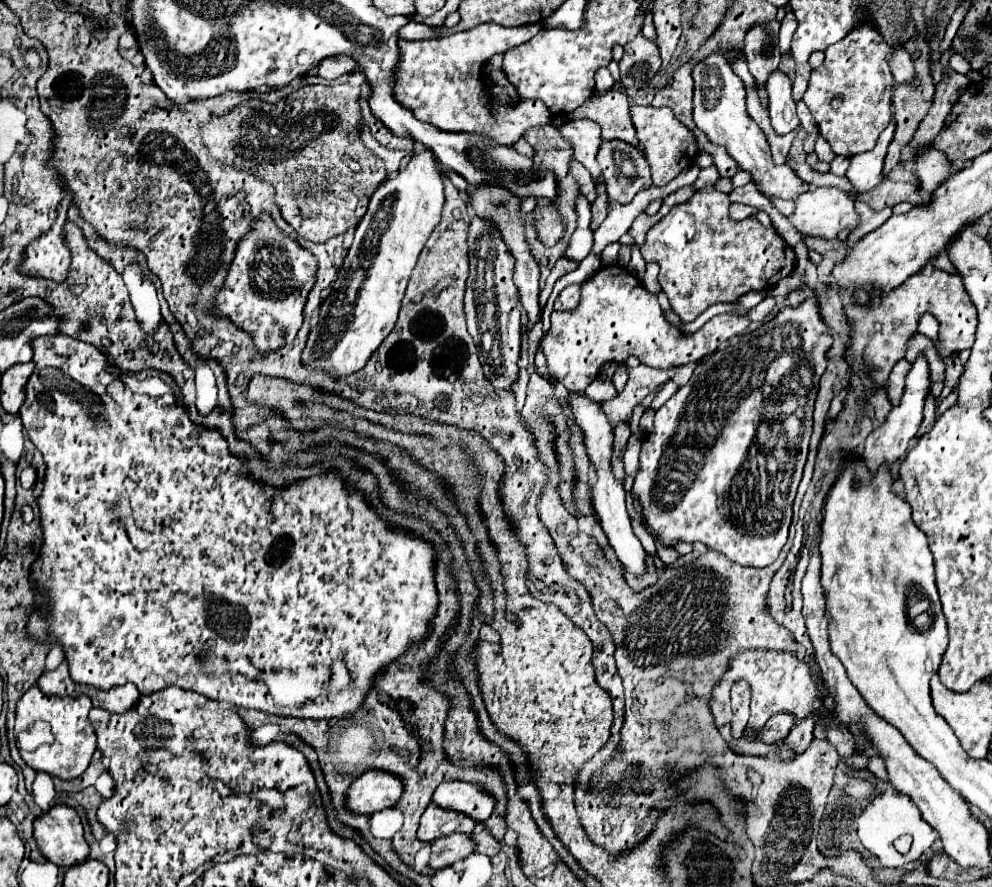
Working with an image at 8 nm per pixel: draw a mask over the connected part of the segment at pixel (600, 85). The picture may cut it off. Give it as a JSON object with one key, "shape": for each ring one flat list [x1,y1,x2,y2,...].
{"shape":[[600,68,595,74,595,89,603,95,610,90,615,81,607,68]]}

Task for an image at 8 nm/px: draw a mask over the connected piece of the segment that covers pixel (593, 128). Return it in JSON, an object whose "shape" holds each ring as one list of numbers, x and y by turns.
{"shape":[[573,120,573,128,571,128,571,122,567,122,565,126,559,128,559,132,563,134,565,140,569,140,573,144,575,158,589,170,593,182,597,184,601,178,601,168,595,160,597,150,601,146,599,124,593,120]]}

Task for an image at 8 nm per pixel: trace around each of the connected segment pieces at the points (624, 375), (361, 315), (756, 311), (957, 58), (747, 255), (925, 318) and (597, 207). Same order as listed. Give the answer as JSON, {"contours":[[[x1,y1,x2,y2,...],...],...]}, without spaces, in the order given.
{"contours":[[[625,363,620,366,612,377,613,384,618,392,621,392,628,380,628,367]],[[429,148,423,152,415,152,407,166,397,174,395,180,383,180,377,190,371,196,369,210,363,216,361,224,355,230,353,246,345,256,343,276,339,276,333,282,333,290,329,298,321,304,319,312,319,324,315,324,309,332,307,346,301,354,301,364,307,370,323,370,331,378,349,376,365,366,365,362,371,358,371,354,377,350,377,346,389,336,397,322,399,306,405,294,405,286,411,278,411,272,417,264,417,256,423,250,429,234,441,220,441,208,443,208,443,180,441,180,441,168,437,164,437,158]],[[765,298,761,304,757,304,757,306,749,312,747,318,749,318,751,322,759,322,759,320,763,320,773,308,775,308,775,300,773,300,773,298]],[[953,52,953,56,949,58,949,64,951,64,951,68,955,70,955,72,961,72,961,74,967,74,967,72,971,72,971,66,969,66,969,62,961,56,961,54,957,54,957,52]],[[697,190,687,202,673,206,665,218,651,226,647,240,641,248,643,260,659,264,659,284,669,298,671,308,679,314,681,322,693,322,703,310,717,302,733,302,749,290,767,290,775,286,781,278,789,276,795,270,795,252,793,248,775,234,773,228,759,224,753,216,735,222,729,216,729,196,723,192]],[[925,313,923,316,921,316,919,319,917,331,931,339,936,346,939,346,939,344,941,344,938,338,938,330,939,324,935,318,933,318,933,316,931,316,929,313]],[[601,180,601,184,599,184,599,188,597,188,597,200,595,200,595,204,591,206,591,230,597,230,599,228,599,224,605,220,605,216,607,216,607,192,605,192,605,184,603,184,603,180]]]}

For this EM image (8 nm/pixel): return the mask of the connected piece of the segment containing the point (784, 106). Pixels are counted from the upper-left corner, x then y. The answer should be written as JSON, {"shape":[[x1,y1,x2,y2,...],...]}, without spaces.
{"shape":[[773,72,767,82,769,94,769,114,771,126,777,136,785,136,799,128,799,118,795,114,795,100,791,98,791,82,783,72]]}

